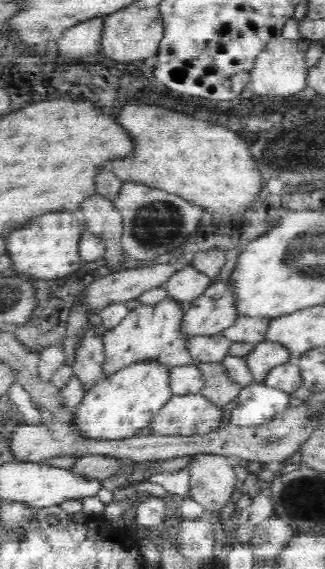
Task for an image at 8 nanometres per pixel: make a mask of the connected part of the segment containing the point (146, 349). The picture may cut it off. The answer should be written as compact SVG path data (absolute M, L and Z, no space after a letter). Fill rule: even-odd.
M165 296L160 299L157 303L150 304L140 304L131 311L128 315L118 324L117 328L109 330L105 336L102 337L104 344L104 351L108 361L106 362L105 374L106 377L111 375L117 369L121 367L127 367L139 359L160 359L162 363L168 363L168 365L177 366L187 366L193 365L193 359L189 356L189 351L187 348L186 329L186 312L183 307L181 307L181 301L175 298L175 296Z

